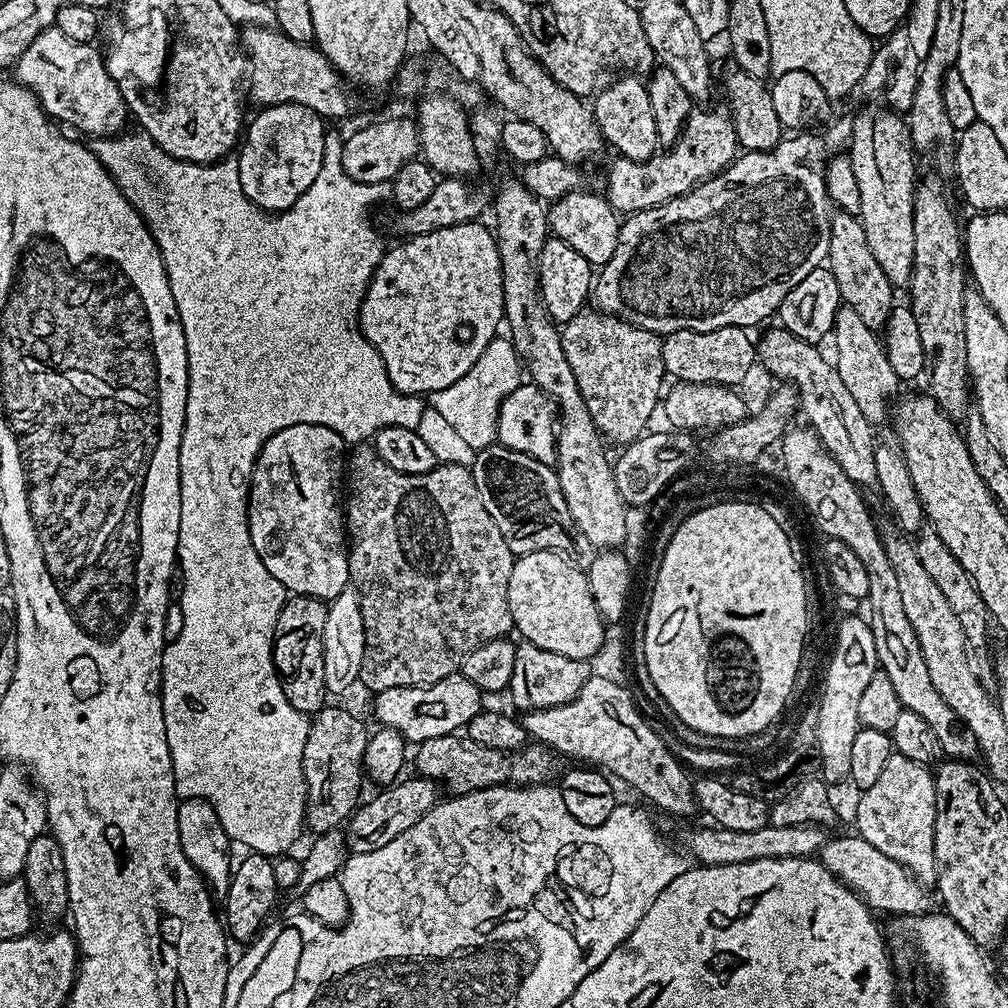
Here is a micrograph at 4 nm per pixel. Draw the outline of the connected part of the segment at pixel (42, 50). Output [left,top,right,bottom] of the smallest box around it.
[14,27,130,136]

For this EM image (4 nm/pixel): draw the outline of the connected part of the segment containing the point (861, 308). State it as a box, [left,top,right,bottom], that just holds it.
[826,211,894,330]

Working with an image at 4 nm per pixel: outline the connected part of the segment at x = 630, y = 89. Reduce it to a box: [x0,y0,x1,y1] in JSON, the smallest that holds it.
[591,74,660,162]

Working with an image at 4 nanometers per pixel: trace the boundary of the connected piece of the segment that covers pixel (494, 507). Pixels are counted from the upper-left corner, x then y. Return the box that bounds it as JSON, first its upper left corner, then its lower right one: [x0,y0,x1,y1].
[470,442,578,557]

